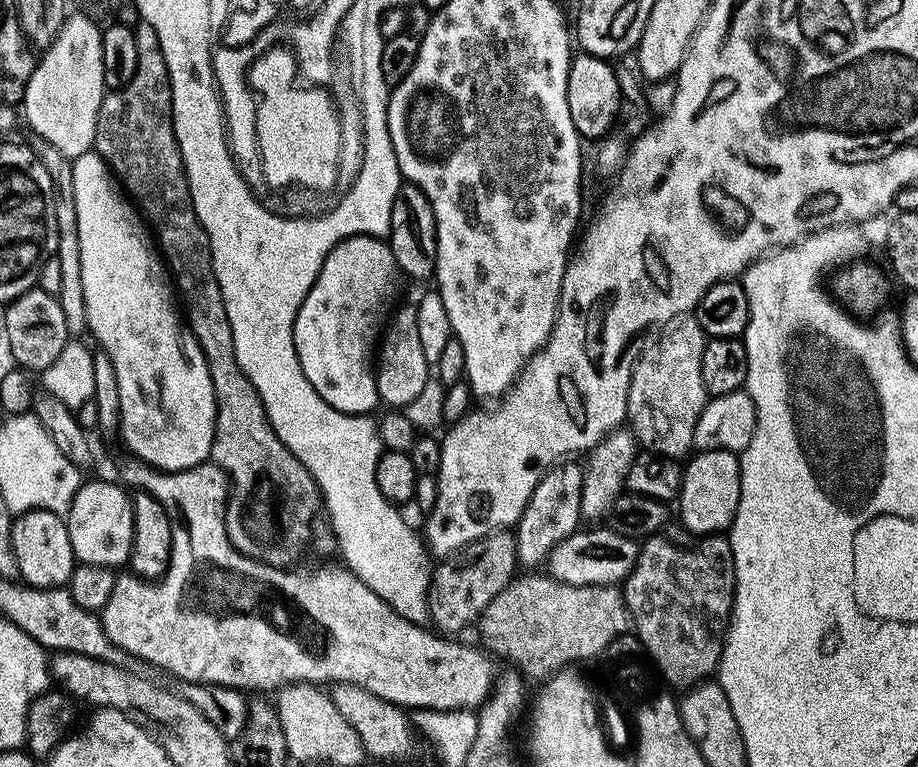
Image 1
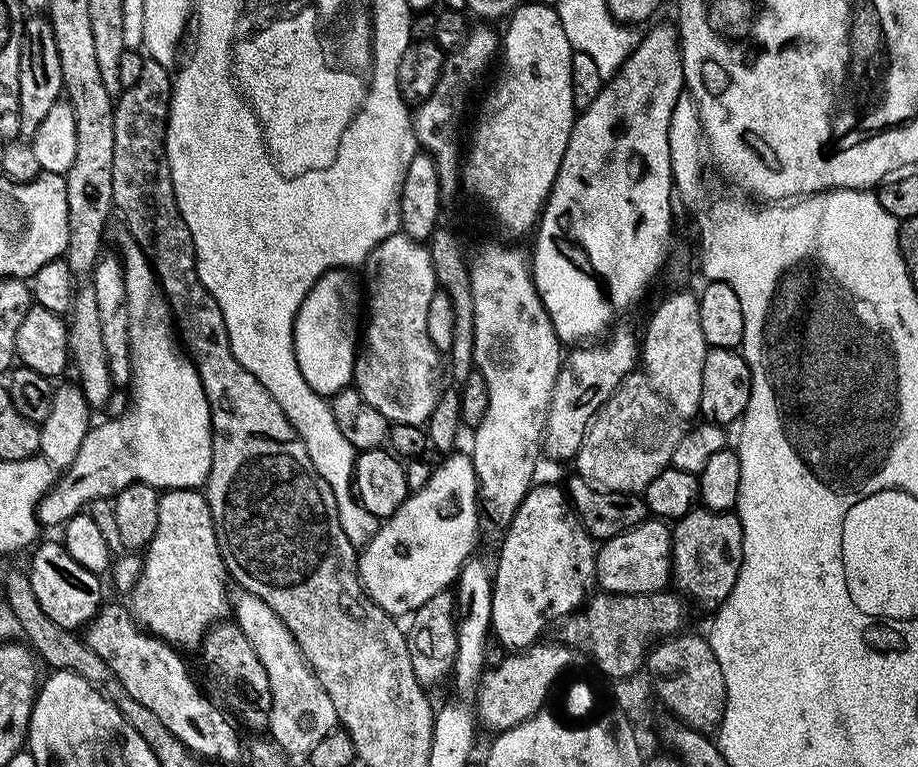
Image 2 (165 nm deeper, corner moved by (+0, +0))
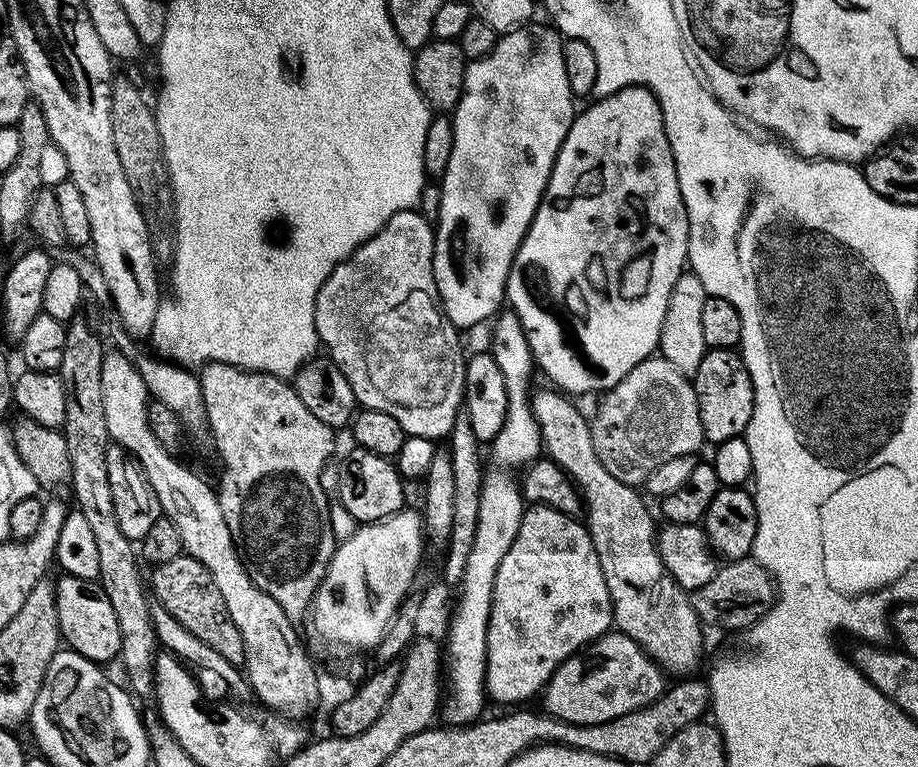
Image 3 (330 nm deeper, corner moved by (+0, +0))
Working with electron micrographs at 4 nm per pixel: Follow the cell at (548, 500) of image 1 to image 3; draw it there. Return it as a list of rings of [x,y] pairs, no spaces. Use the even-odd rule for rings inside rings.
[[[533,504],[525,507],[522,514],[522,522],[518,526],[518,538],[514,538],[514,543],[510,550],[502,557],[502,566],[498,566],[498,574],[494,578],[494,598],[490,606],[490,622],[486,630],[486,678],[484,687],[487,695],[492,696],[500,704],[512,704],[508,706],[520,706],[523,700],[532,700],[541,695],[545,686],[550,682],[554,670],[562,666],[570,657],[584,651],[588,645],[592,644],[599,636],[606,635],[613,627],[612,603],[610,602],[610,590],[606,590],[606,578],[602,578],[602,566],[598,566],[598,554],[594,551],[594,542],[590,538],[587,527],[577,517],[567,516],[550,506]]]

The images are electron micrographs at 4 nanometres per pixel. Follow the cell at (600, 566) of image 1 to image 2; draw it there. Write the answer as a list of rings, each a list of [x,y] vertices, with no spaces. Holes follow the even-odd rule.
[[[649,518],[629,532],[618,534],[614,538],[603,541],[596,554],[596,584],[605,593],[618,596],[644,596],[648,592],[667,589],[672,575],[672,530],[665,521]]]

